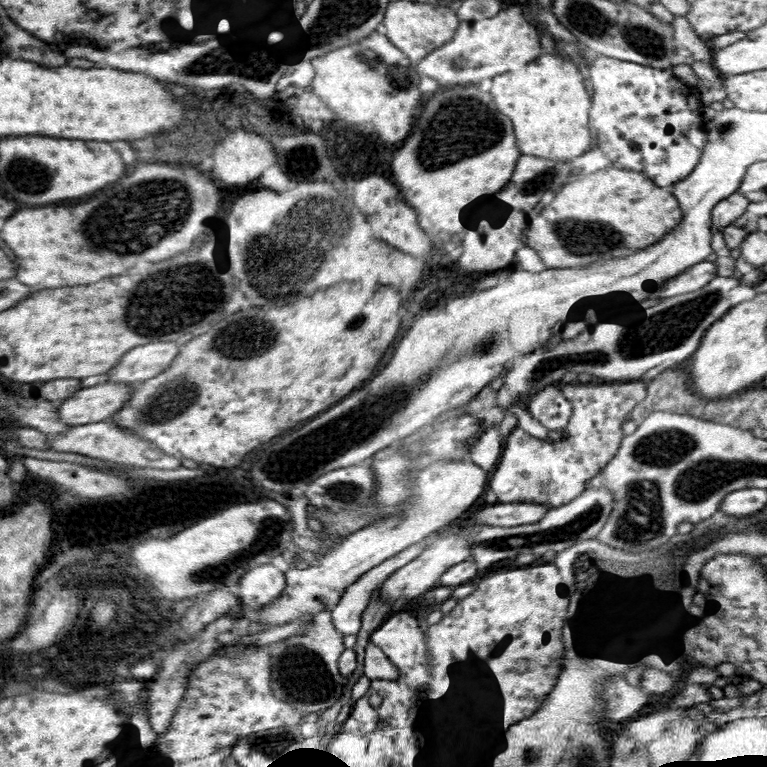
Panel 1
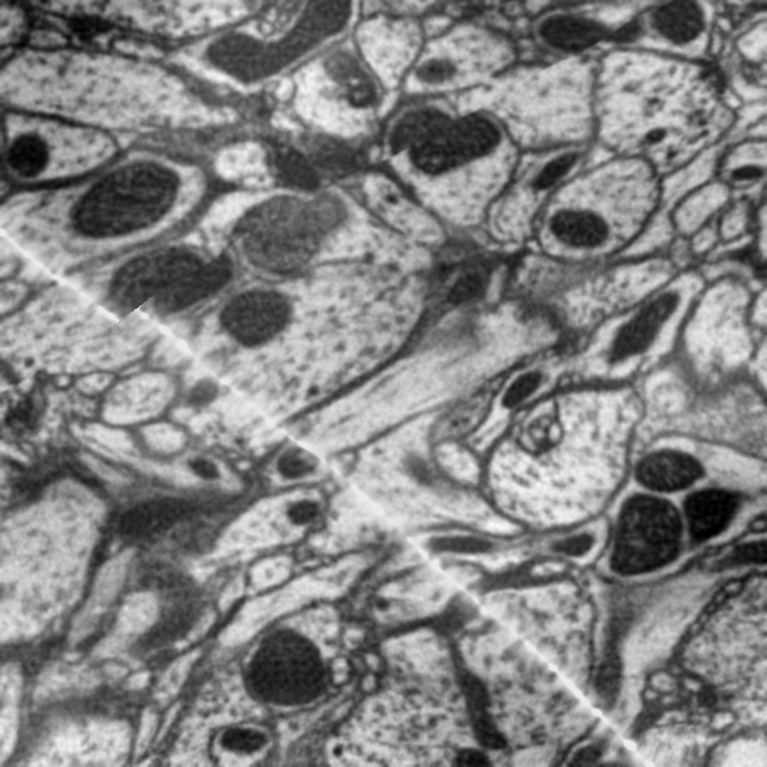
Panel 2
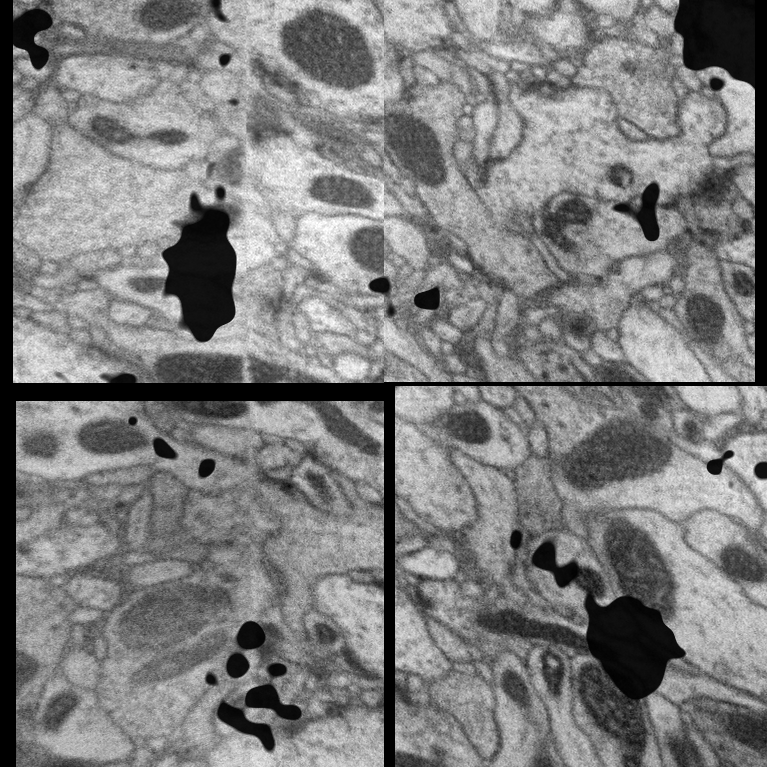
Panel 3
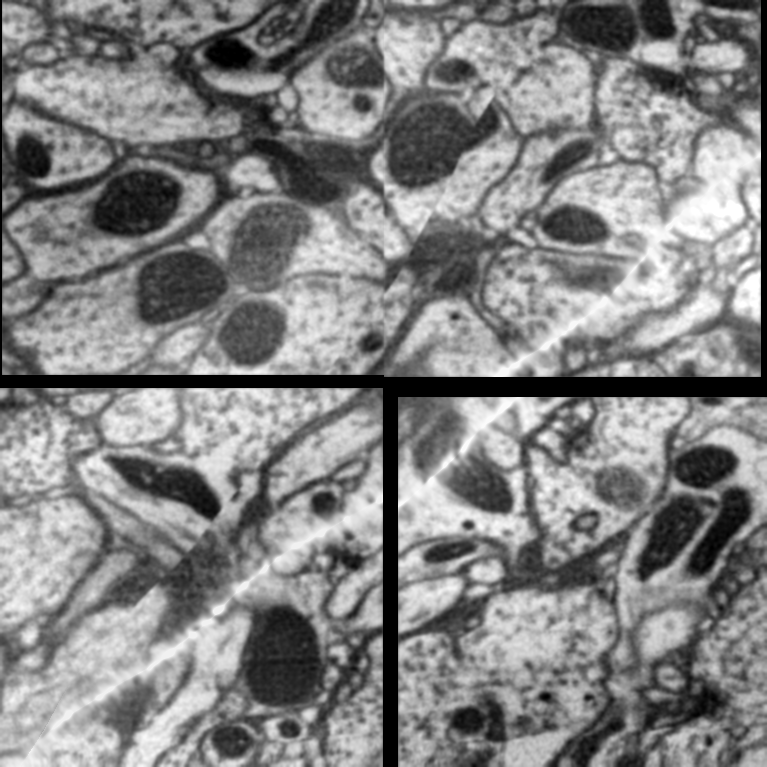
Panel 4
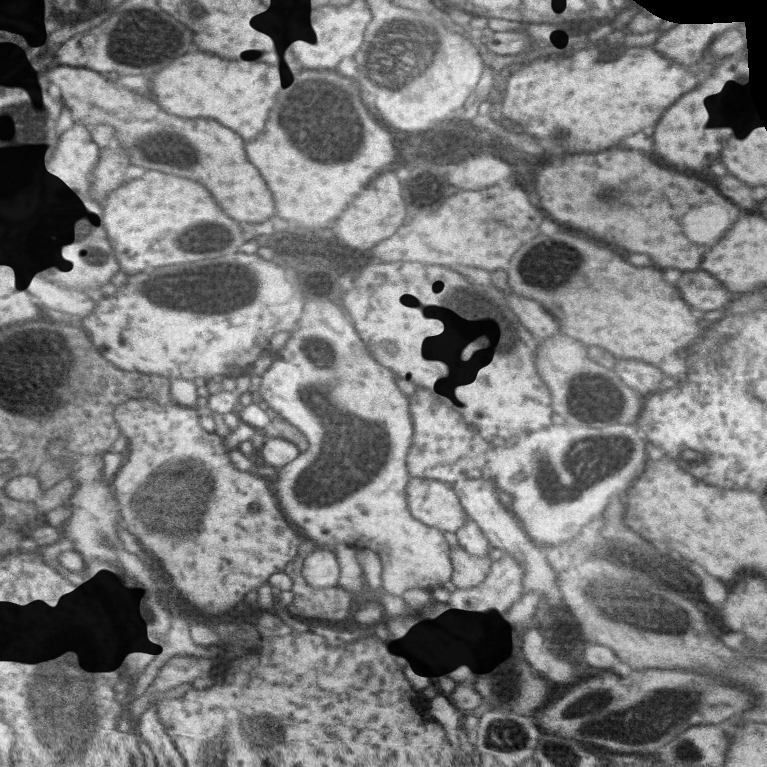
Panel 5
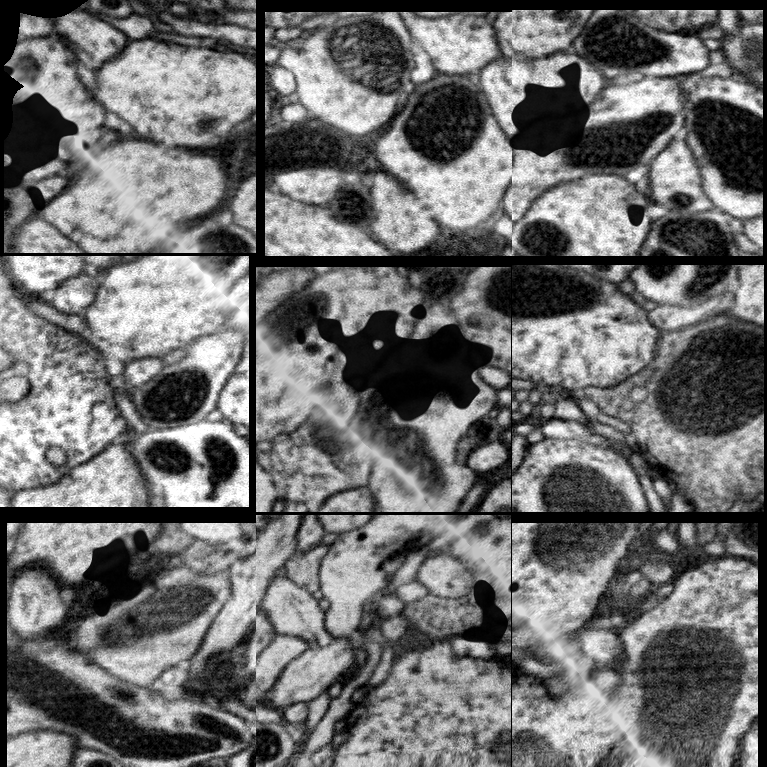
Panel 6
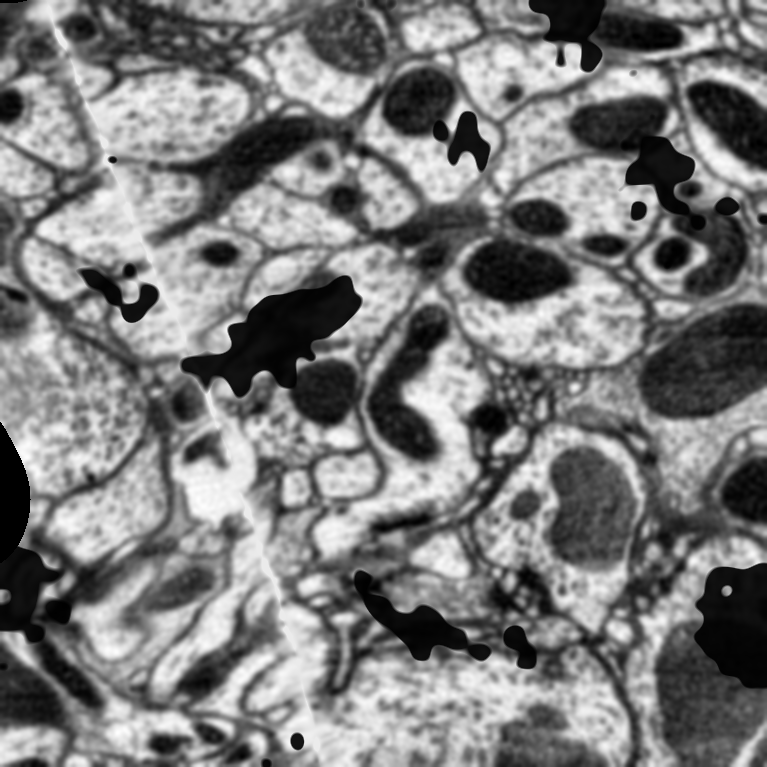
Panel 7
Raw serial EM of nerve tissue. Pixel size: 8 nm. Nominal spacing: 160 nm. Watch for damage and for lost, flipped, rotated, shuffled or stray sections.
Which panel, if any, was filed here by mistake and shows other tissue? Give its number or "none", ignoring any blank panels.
3

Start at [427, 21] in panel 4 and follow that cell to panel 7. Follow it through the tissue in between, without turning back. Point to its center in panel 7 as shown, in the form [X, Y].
[447, 26]

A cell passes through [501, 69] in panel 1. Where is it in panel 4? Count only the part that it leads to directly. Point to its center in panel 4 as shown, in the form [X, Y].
[488, 50]

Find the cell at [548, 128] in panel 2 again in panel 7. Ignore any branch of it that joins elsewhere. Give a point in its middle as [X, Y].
[534, 67]

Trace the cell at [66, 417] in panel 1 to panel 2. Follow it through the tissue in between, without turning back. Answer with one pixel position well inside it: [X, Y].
[146, 397]

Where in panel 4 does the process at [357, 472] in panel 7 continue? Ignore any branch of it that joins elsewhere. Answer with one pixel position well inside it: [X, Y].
[301, 517]

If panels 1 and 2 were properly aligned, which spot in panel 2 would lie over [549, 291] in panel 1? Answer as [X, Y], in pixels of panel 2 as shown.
[556, 289]

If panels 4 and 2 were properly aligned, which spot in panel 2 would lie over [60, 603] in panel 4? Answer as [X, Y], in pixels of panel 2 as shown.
[88, 584]

